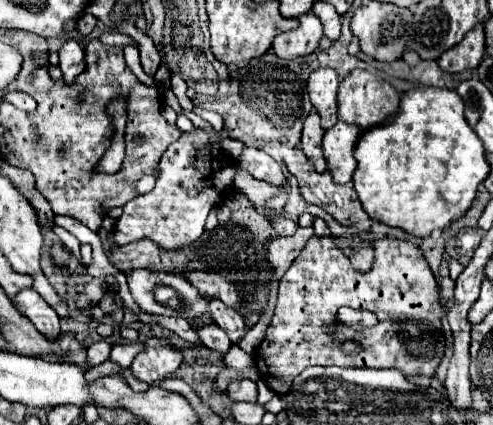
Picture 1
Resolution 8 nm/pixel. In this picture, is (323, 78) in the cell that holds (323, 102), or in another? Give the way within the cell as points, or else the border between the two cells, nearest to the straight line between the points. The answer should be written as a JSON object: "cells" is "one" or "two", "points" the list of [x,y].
{"cells":"one","points":[[326,91]]}

